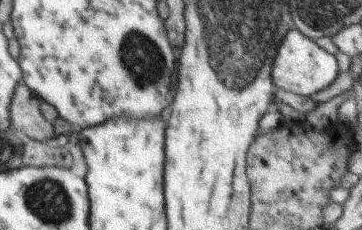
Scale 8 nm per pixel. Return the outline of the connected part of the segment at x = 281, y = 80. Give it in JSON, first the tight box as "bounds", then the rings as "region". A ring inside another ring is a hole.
{"bounds":[272,28,337,97],"region":[[[295,28],[285,35],[281,46],[277,49],[276,59],[273,60],[272,81],[275,87],[308,97],[331,84],[335,76],[337,64],[331,54],[321,50],[315,42],[311,42],[309,37],[305,38],[305,35]]]}

